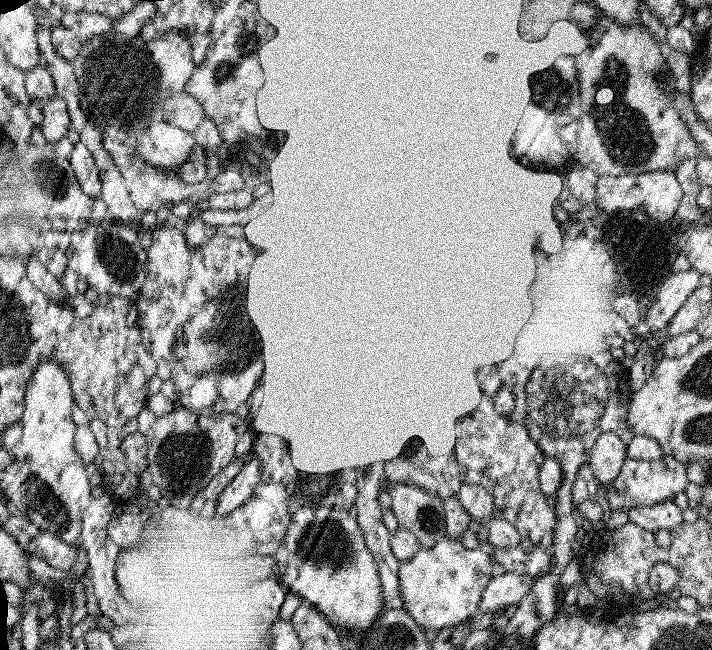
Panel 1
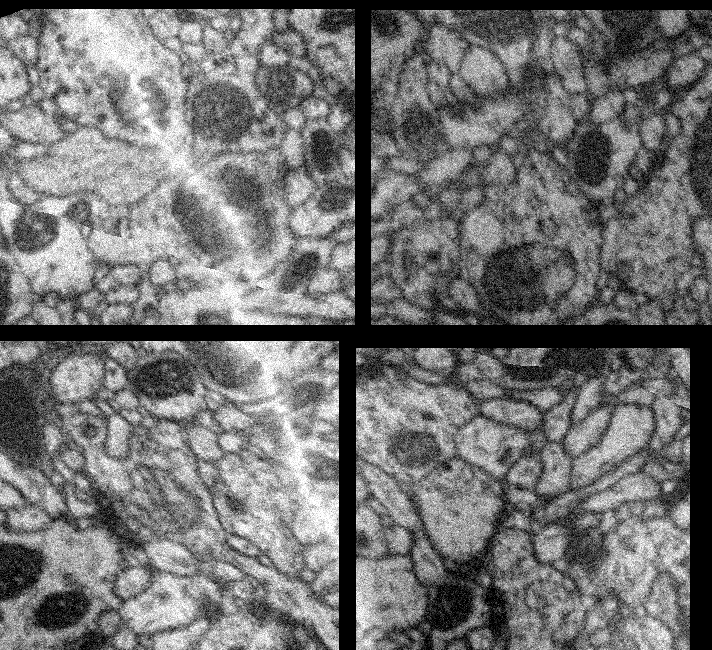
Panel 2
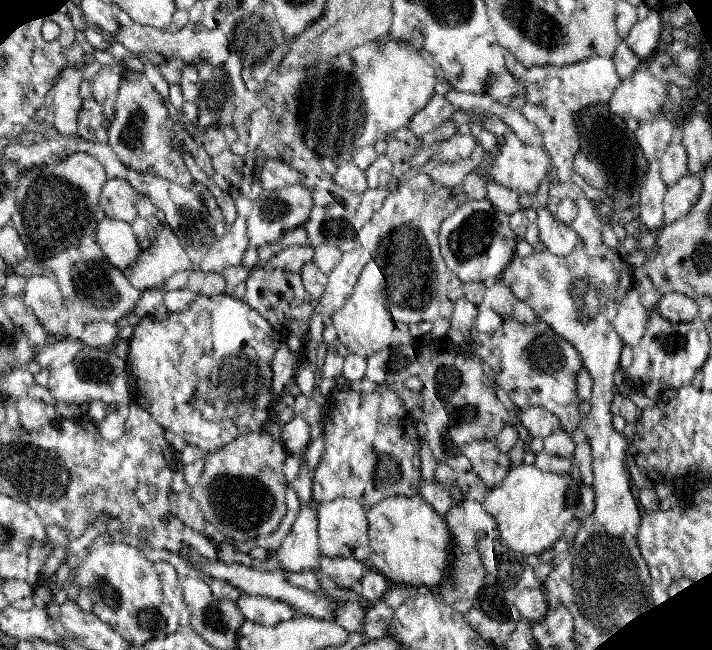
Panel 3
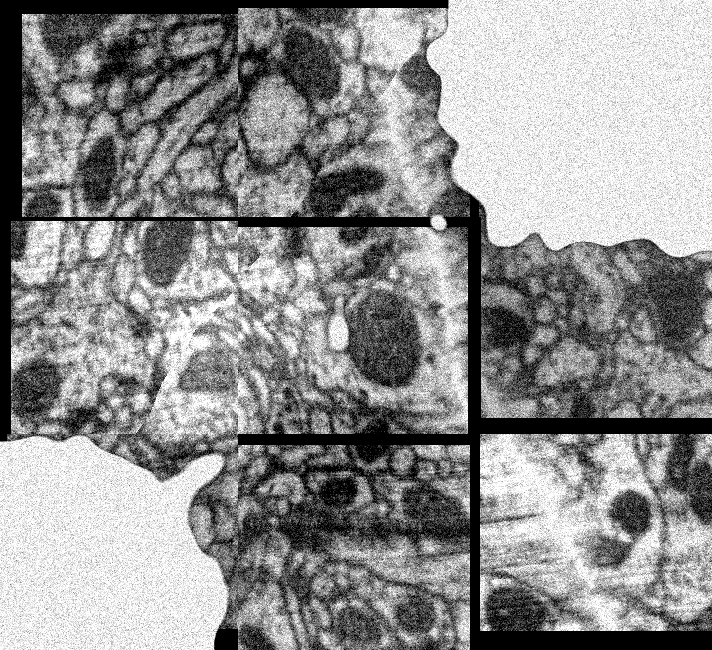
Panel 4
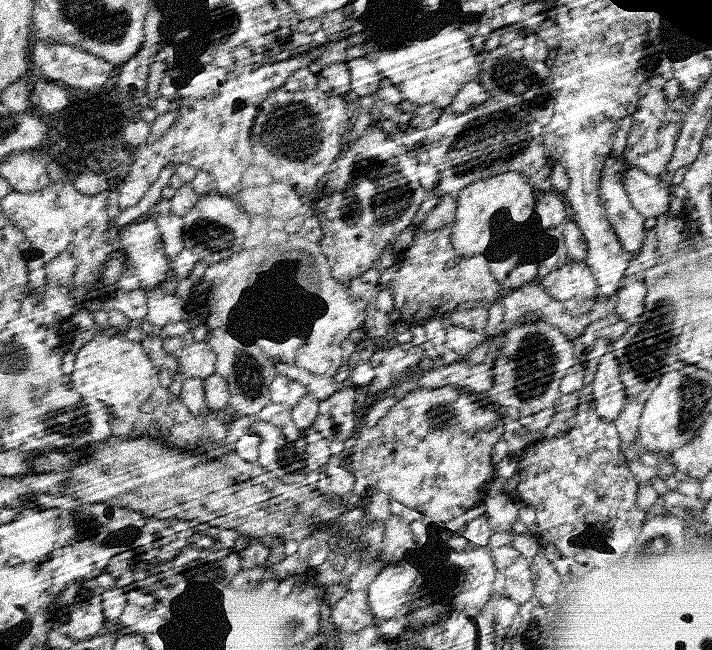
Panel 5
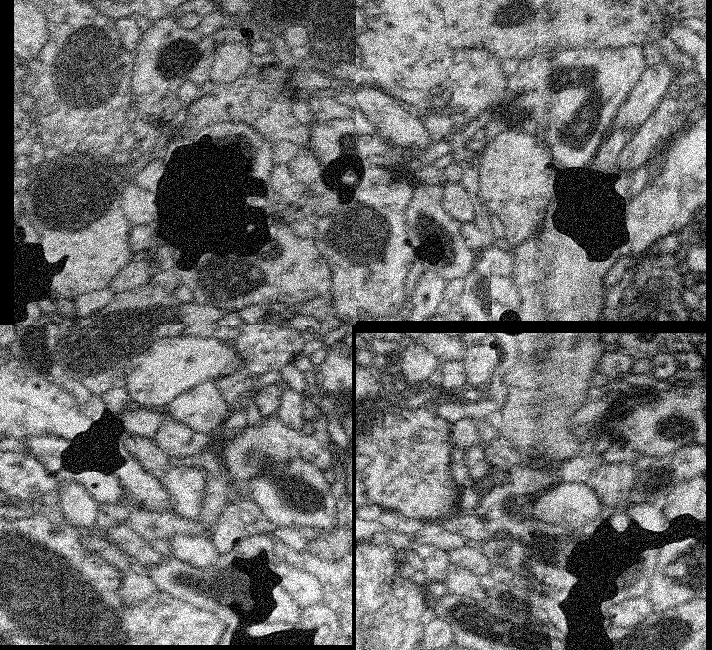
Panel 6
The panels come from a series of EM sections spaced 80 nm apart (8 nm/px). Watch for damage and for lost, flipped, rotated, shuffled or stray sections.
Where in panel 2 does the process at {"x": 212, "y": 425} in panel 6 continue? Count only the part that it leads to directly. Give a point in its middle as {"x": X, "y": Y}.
{"x": 486, "y": 443}

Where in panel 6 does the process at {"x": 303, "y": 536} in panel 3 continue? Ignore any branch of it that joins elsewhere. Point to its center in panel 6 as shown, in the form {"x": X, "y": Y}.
{"x": 186, "y": 487}

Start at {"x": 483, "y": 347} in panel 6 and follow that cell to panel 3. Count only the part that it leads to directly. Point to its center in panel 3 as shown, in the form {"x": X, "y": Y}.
{"x": 227, "y": 251}

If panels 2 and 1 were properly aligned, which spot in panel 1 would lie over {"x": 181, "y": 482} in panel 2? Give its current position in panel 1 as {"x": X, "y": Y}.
{"x": 535, "y": 389}

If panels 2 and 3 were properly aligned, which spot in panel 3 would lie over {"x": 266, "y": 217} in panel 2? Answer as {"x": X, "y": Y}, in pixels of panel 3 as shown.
{"x": 297, "y": 145}

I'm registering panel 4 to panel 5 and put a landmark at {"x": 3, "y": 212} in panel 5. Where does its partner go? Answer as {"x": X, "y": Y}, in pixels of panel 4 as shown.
{"x": 708, "y": 396}

